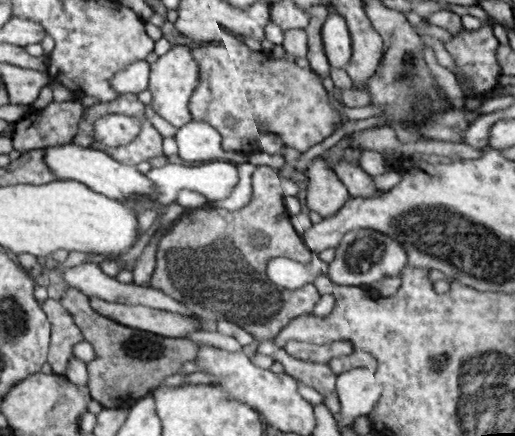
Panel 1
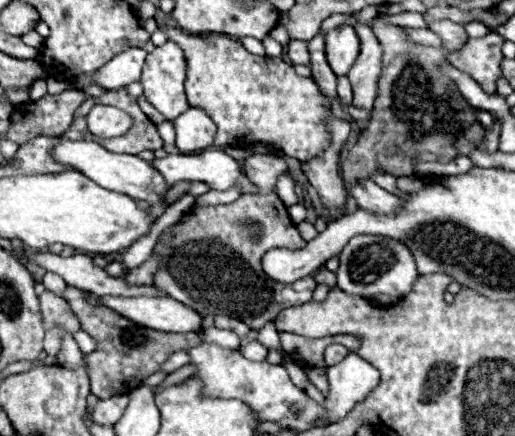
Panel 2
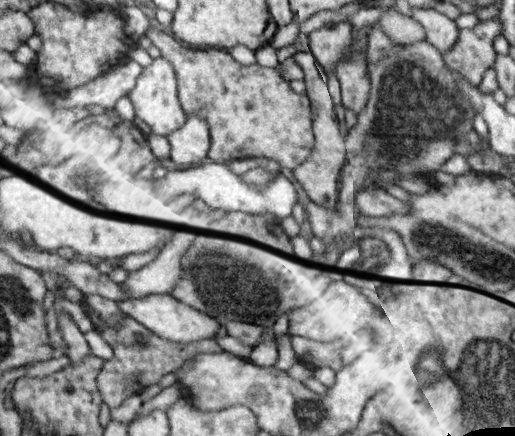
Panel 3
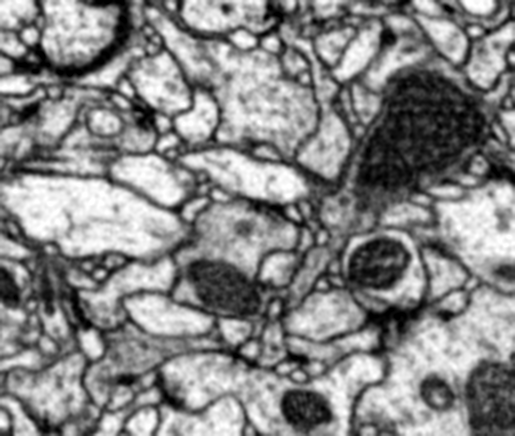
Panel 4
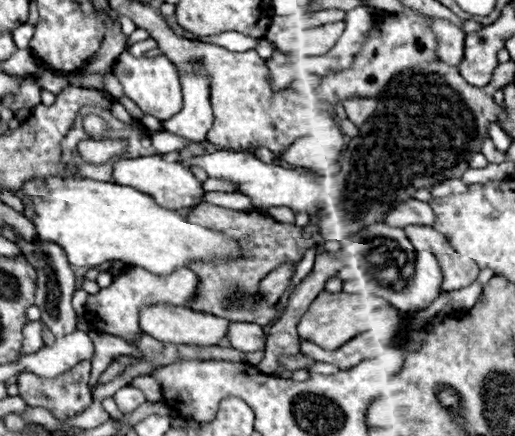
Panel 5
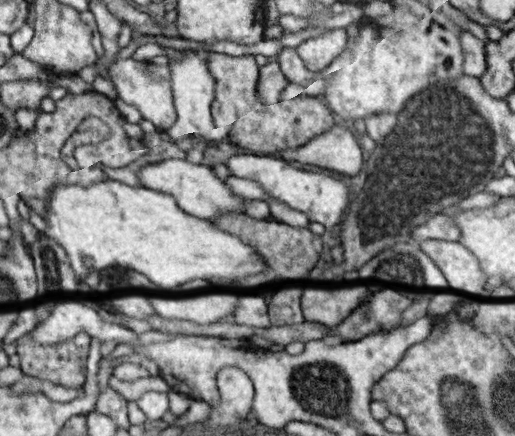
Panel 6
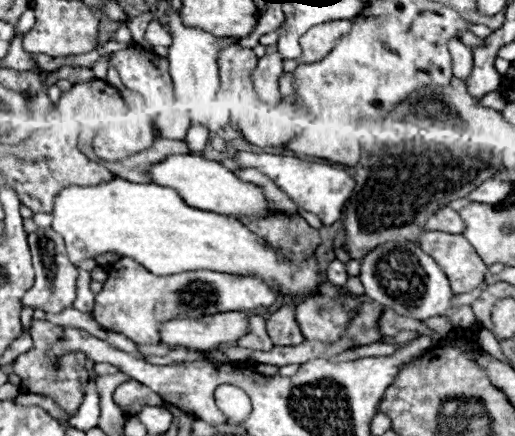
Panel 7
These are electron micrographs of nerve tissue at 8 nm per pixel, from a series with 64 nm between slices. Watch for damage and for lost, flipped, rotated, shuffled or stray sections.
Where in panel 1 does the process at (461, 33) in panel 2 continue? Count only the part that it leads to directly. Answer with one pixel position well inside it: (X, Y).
(451, 22)

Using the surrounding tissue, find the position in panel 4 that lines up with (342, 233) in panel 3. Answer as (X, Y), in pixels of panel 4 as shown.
(346, 220)

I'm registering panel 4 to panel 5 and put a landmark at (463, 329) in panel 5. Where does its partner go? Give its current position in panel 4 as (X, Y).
(456, 332)

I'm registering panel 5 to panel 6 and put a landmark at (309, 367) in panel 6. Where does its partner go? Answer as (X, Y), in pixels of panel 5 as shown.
(308, 393)

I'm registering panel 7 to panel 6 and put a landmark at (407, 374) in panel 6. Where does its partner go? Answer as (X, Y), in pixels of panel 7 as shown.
(405, 390)

